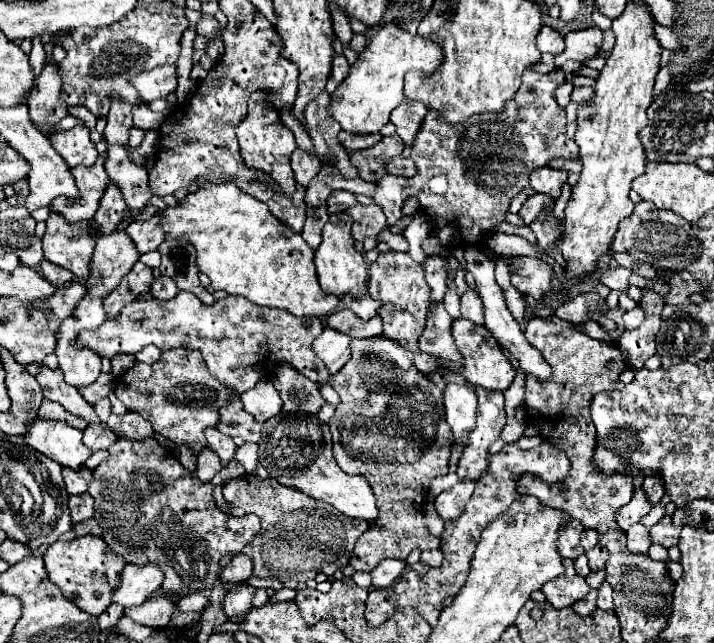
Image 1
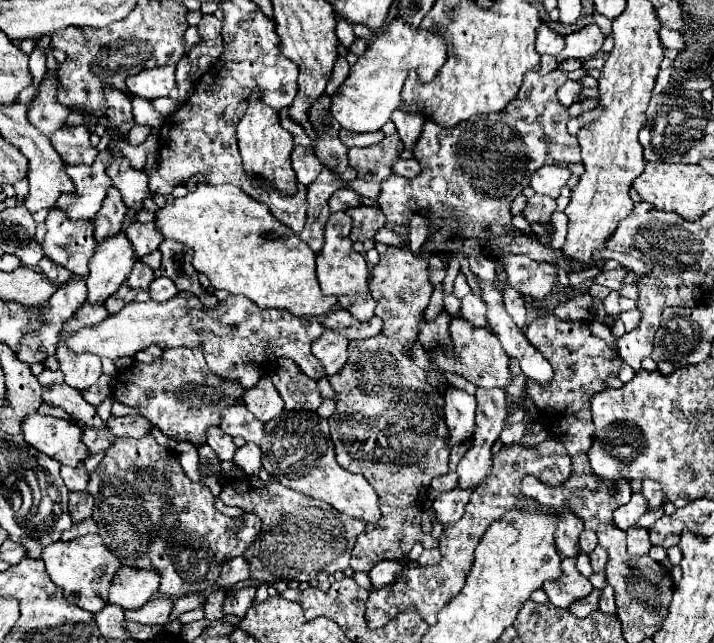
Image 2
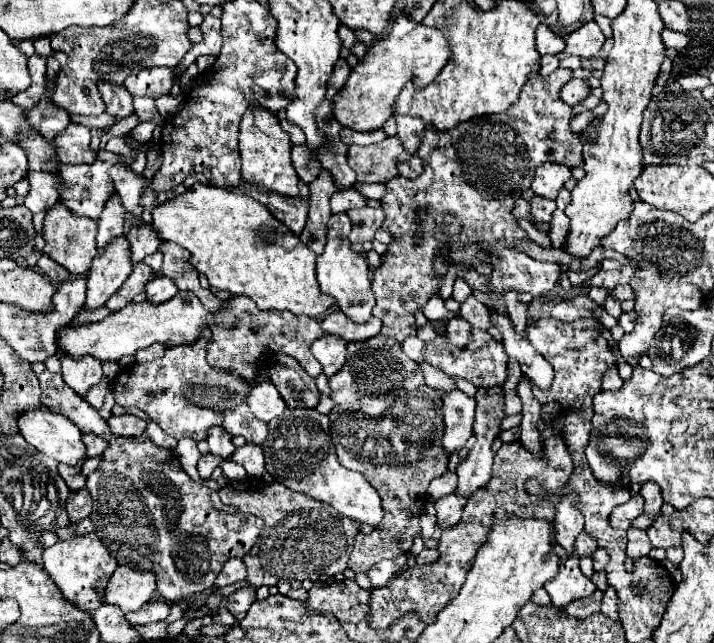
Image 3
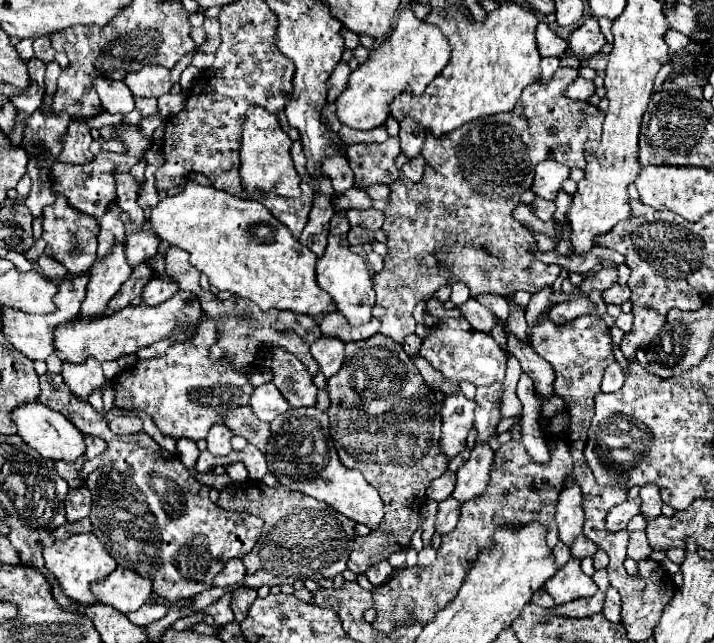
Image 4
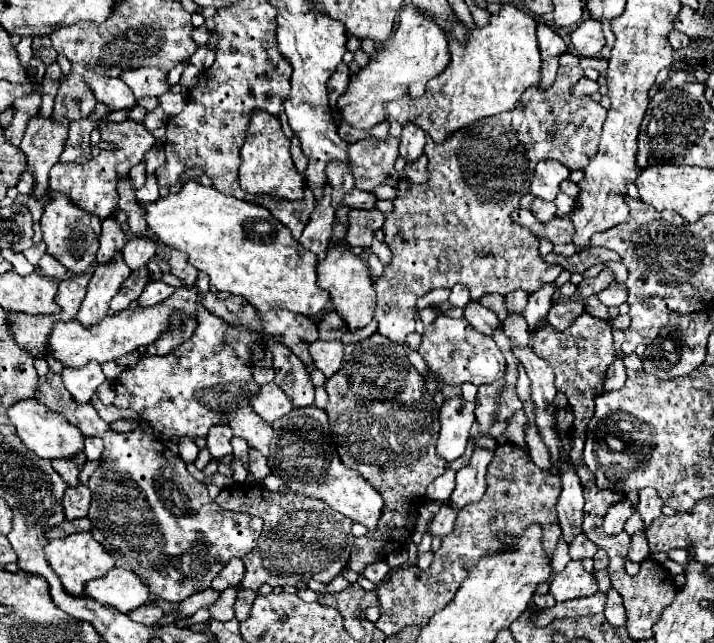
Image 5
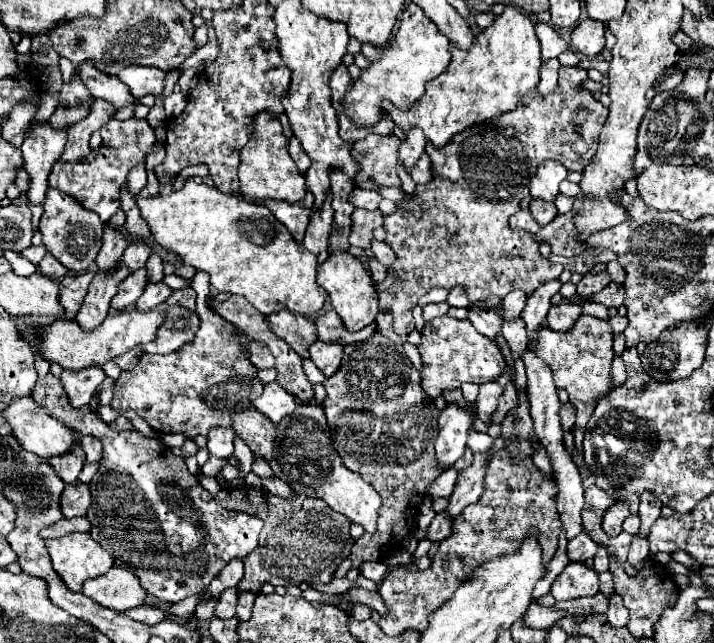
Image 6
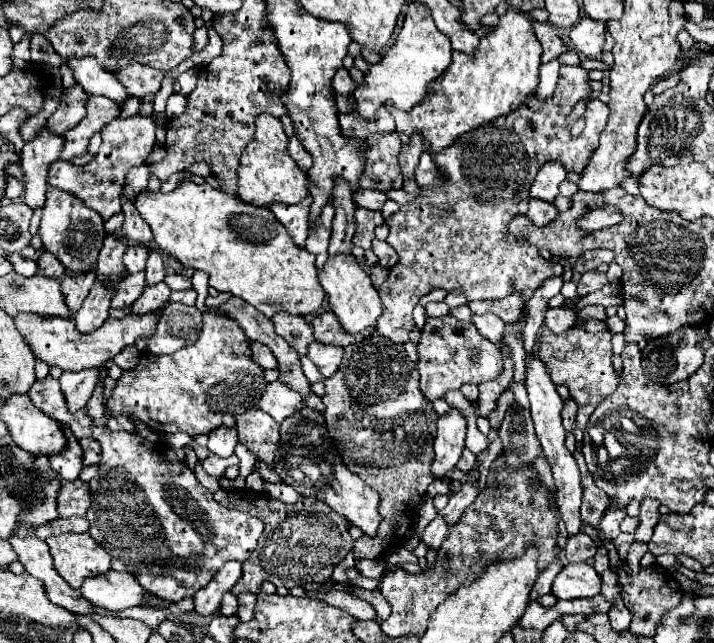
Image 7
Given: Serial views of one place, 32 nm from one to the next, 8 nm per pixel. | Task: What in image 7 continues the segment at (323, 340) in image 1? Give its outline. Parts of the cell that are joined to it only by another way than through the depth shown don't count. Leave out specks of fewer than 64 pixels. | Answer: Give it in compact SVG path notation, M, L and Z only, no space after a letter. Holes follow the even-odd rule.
M312 342L308 346L308 358L318 366L318 370L324 374L324 378L330 378L342 360L342 348L326 346L320 342Z

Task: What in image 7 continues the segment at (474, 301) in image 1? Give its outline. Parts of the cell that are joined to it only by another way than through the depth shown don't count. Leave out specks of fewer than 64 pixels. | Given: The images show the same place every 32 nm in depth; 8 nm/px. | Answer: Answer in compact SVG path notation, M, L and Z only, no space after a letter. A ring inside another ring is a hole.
M474 314L472 316L472 322L476 324L476 328L478 328L478 332L484 336L484 338L488 338L492 344L496 344L496 346L502 346L502 340L504 340L504 322L498 318L498 316L494 316L494 314L482 314L482 316L478 316L478 314Z

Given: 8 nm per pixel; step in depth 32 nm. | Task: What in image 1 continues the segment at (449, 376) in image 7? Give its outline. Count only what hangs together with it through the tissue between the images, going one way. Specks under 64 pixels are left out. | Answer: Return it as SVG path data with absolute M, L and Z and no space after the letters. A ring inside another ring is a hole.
M460 318L460 320L452 322L452 336L454 336L454 342L458 346L458 352L464 358L464 366L458 366L458 364L452 364L452 362L442 362L442 360L440 360L440 366L448 368L448 370L458 370L460 374L464 374L464 378L468 382L472 382L474 386L482 386L486 390L502 390L504 392L510 386L516 372L512 370L508 356L500 348L498 340L488 332L488 328L476 326L470 320Z

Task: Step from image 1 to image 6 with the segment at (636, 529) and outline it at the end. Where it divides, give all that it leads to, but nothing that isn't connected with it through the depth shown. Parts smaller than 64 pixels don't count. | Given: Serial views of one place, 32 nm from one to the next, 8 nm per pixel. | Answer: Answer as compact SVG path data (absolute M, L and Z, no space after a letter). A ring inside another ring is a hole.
M634 538L634 540L632 540L632 544L630 544L628 562L630 562L632 566L638 566L646 556L648 556L648 540Z

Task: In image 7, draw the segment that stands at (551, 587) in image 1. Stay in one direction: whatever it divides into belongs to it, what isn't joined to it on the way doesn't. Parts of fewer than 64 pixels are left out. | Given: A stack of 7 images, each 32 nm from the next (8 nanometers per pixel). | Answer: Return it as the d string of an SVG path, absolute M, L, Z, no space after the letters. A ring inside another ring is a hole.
M566 564L552 584L552 594L560 600L592 598L600 594L602 578L590 564Z

